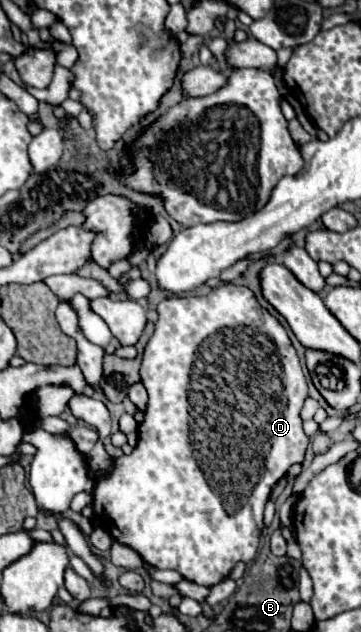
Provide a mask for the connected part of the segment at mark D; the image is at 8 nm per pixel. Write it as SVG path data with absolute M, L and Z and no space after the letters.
M219 285L209 291L209 295L197 295L197 297L169 297L159 303L157 307L159 319L155 323L155 333L149 339L143 355L141 365L141 381L149 393L149 403L145 409L143 423L139 425L139 441L131 455L111 457L111 469L103 471L95 479L95 493L93 493L93 513L97 517L97 523L119 543L135 549L141 559L157 569L173 569L181 573L187 581L193 581L197 585L213 587L221 583L237 561L251 561L255 557L259 535L263 525L263 507L269 499L271 487L287 473L287 469L295 463L303 461L305 449L309 445L309 437L303 433L301 427L301 407L307 397L307 383L305 375L299 363L299 357L287 337L287 331L283 325L269 315L261 305L255 301L253 293L247 287L239 285Z

